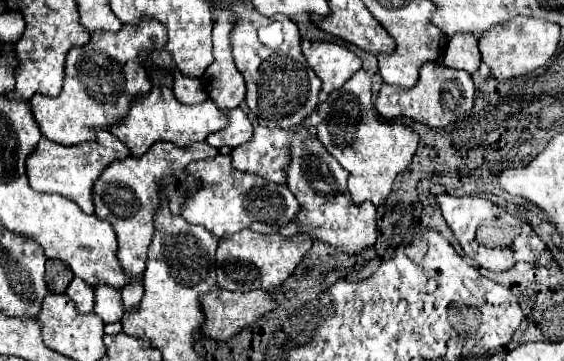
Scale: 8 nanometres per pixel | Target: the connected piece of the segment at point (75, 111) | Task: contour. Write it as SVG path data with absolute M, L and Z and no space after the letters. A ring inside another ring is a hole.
M139 19L137 25L123 25L119 31L91 31L91 41L85 47L73 47L65 61L65 83L57 97L31 97L31 111L47 139L61 145L77 145L95 137L95 129L107 129L119 123L131 101L151 89L147 71L139 61L139 53L165 49L167 27L157 19ZM111 81L111 89L101 85Z

